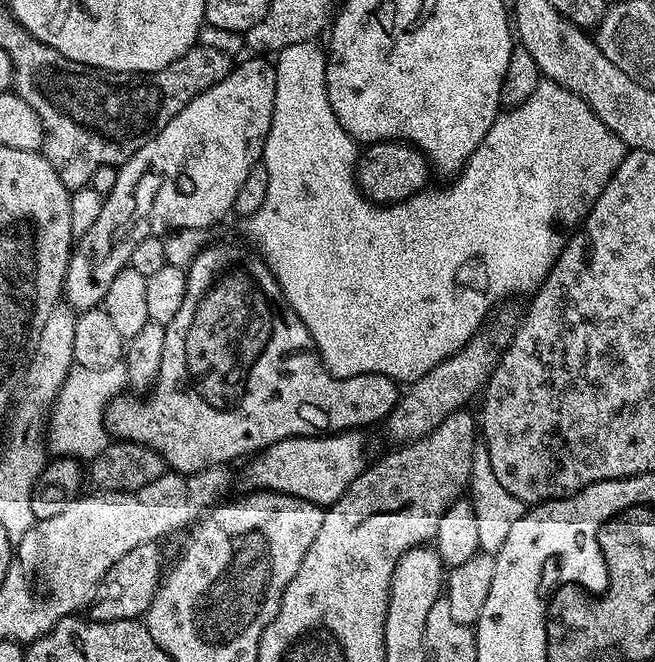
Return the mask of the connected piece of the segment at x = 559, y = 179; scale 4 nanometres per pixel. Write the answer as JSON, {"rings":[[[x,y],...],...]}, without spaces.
{"rings":[[[280,64],[275,65],[277,76],[277,88],[274,94],[273,120],[270,122],[269,134],[265,140],[262,163],[266,166],[266,178],[270,178],[270,182],[266,185],[266,202],[262,202],[262,207],[259,208],[258,214],[254,214],[247,221],[248,232],[252,235],[252,240],[255,251],[264,257],[264,261],[268,263],[268,268],[274,274],[274,278],[278,282],[278,286],[282,290],[284,300],[294,310],[294,314],[298,314],[298,318],[302,318],[302,322],[306,326],[306,330],[310,330],[310,338],[314,338],[316,349],[320,351],[320,361],[324,363],[328,373],[331,376],[341,376],[342,378],[350,378],[358,374],[382,374],[389,376],[390,379],[397,382],[411,382],[422,378],[422,374],[426,374],[430,370],[434,370],[434,366],[438,366],[444,360],[448,360],[451,356],[456,356],[458,350],[462,350],[472,341],[473,336],[483,329],[486,321],[489,319],[488,311],[491,310],[492,304],[496,304],[499,300],[504,300],[507,296],[512,296],[515,292],[531,293],[546,277],[552,268],[552,263],[560,256],[561,250],[568,242],[570,233],[583,221],[588,215],[588,210],[602,194],[602,190],[606,186],[606,182],[614,174],[614,170],[624,160],[626,155],[626,145],[618,139],[613,132],[607,128],[602,122],[602,118],[598,118],[594,114],[594,110],[590,110],[590,106],[582,97],[575,96],[570,90],[566,90],[562,86],[558,86],[552,80],[541,79],[540,85],[534,90],[534,94],[530,94],[530,98],[526,98],[526,102],[522,102],[517,108],[510,108],[501,111],[500,115],[490,126],[490,130],[486,134],[486,138],[482,138],[482,142],[478,142],[478,150],[474,150],[474,154],[470,154],[470,158],[464,161],[464,167],[460,169],[456,180],[449,188],[429,187],[423,192],[416,193],[409,200],[399,200],[397,204],[374,204],[367,199],[363,192],[360,191],[360,185],[356,182],[356,161],[358,159],[358,144],[353,140],[351,134],[342,126],[342,122],[338,122],[338,118],[334,114],[334,110],[330,106],[330,98],[326,90],[326,74],[324,73],[324,64]]]}

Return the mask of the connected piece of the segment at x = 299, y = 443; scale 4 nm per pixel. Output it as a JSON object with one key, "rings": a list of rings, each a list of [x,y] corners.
{"rings":[[[359,431],[333,432],[327,436],[295,436],[274,442],[263,452],[253,455],[244,468],[244,484],[248,490],[281,492],[306,502],[327,506],[346,494],[350,482],[366,467],[364,440]]]}

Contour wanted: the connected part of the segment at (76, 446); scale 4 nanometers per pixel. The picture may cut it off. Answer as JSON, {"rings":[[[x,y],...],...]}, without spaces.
{"rings":[[[122,362],[102,370],[79,366],[69,369],[46,421],[47,451],[57,457],[70,456],[81,462],[90,462],[96,455],[102,454],[110,442],[108,429],[103,427],[102,413],[113,398],[125,391],[127,383],[126,366]]]}

